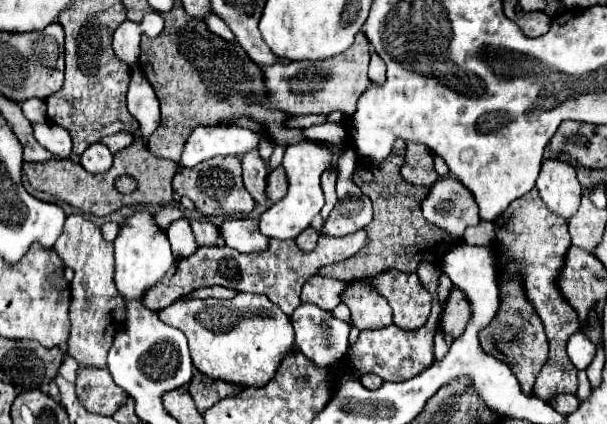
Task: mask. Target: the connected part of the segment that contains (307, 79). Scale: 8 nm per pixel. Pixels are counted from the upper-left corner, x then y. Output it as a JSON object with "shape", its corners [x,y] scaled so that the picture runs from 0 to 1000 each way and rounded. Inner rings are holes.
{"shape":[[[588,78],[585,101],[562,130],[549,130],[532,144],[479,144],[433,158],[433,229],[417,233],[414,243],[427,243],[433,252],[466,262],[473,271],[539,271],[545,262],[578,271],[585,262],[588,233],[608,200],[605,158],[608,97],[598,78]]]}

